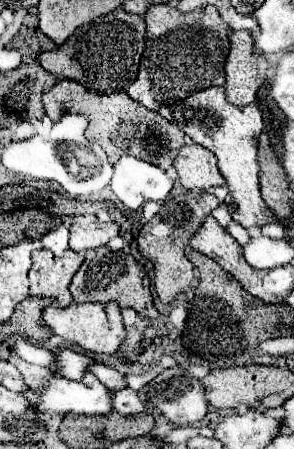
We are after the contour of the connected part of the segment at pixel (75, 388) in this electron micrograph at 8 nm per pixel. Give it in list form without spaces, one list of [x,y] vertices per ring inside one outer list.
[[[51,373],[51,377],[45,379],[39,389],[37,387],[27,387],[23,391],[23,397],[27,399],[29,407],[33,407],[37,411],[37,415],[47,415],[47,417],[55,417],[55,415],[63,417],[67,413],[105,415],[105,413],[111,411],[111,395],[107,393],[103,383],[93,373],[85,373],[81,381],[67,379],[61,373]]]

